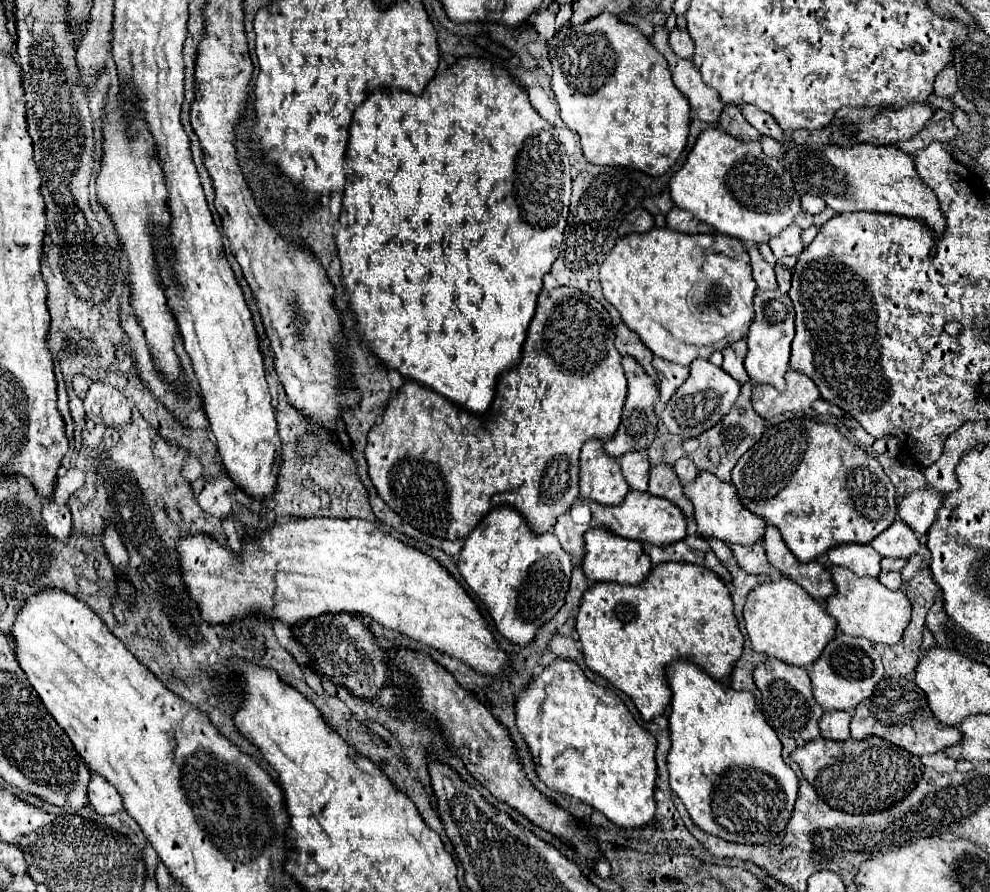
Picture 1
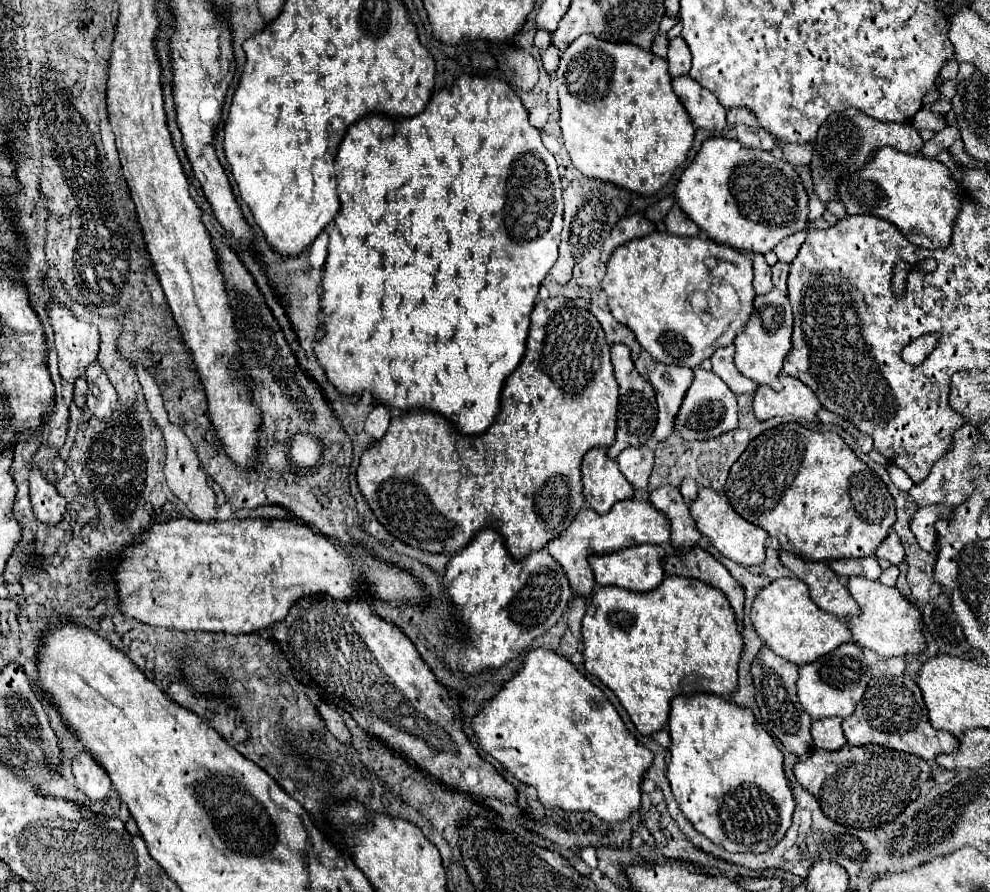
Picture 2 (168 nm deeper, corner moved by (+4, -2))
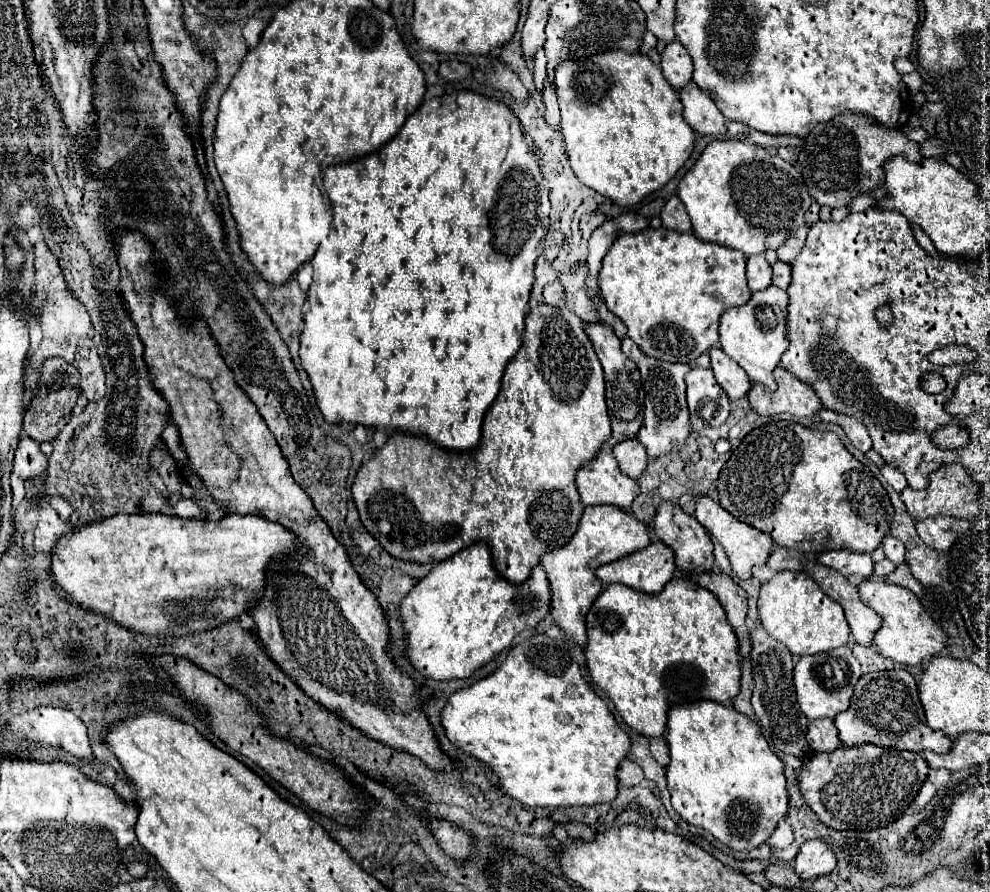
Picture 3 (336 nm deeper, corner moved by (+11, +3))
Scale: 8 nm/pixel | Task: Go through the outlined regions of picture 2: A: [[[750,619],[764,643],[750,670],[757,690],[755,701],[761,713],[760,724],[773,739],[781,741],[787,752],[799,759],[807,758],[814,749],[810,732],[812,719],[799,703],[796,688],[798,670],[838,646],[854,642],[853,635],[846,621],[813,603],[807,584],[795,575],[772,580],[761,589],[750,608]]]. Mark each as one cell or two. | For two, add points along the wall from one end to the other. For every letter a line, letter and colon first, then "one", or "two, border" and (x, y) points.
A: two, border (764, 645), (778, 655), (800, 666)

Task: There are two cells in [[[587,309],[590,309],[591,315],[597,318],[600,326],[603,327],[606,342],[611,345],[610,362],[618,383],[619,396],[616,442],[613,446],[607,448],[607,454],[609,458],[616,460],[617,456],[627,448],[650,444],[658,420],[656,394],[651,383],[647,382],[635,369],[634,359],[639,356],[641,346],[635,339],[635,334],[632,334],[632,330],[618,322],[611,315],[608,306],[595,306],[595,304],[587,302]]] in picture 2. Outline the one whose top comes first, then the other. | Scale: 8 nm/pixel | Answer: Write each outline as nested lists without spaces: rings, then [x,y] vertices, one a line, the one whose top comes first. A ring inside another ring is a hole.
[[[587,302],[587,309],[590,309],[591,315],[595,316],[600,326],[603,327],[606,342],[610,345],[615,343],[624,344],[628,347],[632,358],[637,359],[641,346],[635,339],[635,334],[632,334],[632,330],[618,322],[611,315],[608,306],[595,306],[595,304]]]
[[[621,343],[612,344],[610,362],[618,383],[619,396],[616,442],[613,446],[607,448],[607,454],[609,458],[616,460],[617,456],[627,448],[650,444],[653,431],[657,427],[658,406],[653,386],[635,369],[634,358],[632,358],[627,346]]]

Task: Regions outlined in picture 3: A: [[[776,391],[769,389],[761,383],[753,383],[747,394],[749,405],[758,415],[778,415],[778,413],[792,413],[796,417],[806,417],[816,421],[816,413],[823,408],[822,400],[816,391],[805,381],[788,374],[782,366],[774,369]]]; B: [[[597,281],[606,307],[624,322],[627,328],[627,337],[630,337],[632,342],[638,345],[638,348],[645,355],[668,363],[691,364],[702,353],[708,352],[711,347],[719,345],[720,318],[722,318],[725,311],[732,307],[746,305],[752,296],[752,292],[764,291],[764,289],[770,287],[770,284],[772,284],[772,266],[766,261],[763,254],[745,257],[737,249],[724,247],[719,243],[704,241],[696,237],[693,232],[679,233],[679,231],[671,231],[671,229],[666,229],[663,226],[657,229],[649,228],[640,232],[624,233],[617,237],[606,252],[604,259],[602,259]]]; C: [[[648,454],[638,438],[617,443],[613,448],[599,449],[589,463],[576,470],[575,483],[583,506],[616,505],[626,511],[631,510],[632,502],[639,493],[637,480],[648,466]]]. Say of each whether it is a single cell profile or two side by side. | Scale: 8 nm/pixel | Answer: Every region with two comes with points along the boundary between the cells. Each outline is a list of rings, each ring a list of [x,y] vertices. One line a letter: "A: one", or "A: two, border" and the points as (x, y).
A: one
B: two, border (747, 257), (745, 260), (745, 276), (747, 286), (751, 292)
C: two, border (610, 449), (618, 467), (625, 474), (636, 480)

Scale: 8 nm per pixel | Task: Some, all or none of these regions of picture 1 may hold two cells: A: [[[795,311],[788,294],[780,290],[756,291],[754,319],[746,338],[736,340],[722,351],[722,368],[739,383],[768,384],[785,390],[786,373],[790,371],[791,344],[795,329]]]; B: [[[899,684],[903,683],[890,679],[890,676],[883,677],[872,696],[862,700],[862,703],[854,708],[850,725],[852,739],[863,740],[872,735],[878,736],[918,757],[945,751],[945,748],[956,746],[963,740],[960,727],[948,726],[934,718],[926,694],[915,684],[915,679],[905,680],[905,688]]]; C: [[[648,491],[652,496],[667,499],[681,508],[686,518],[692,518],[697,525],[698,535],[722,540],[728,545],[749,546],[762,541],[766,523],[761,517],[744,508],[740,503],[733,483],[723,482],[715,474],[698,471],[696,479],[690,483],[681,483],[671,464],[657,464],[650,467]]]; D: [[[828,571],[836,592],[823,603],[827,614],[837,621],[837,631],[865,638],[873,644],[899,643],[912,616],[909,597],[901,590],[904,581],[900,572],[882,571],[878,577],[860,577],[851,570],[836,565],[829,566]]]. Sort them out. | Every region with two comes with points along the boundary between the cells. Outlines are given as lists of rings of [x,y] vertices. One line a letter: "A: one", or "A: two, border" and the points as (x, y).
A: two, border (746, 338), (747, 349), (743, 364), (750, 380)
B: one
C: two, border (682, 483), (681, 487), (684, 495), (692, 504), (692, 516)
D: two, border (878, 577), (890, 589), (900, 590)

